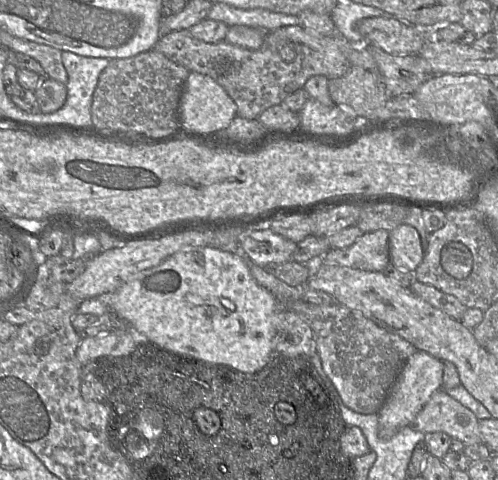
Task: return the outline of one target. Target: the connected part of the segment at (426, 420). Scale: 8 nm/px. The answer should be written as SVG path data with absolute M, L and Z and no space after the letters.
M440 389L431 396L409 427L424 434L442 432L467 446L482 444L478 423L471 410Z

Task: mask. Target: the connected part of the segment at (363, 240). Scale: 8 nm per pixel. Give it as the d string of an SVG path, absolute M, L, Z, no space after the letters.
M384 229L364 233L351 246L330 249L323 255L327 265L383 272L390 263L389 231Z

